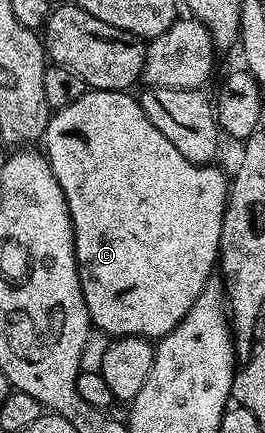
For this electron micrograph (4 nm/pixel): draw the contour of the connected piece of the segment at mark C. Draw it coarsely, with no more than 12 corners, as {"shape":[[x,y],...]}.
{"shape":[[86,90],[44,155],[89,319],[167,335],[215,272],[230,181],[136,95]]}

